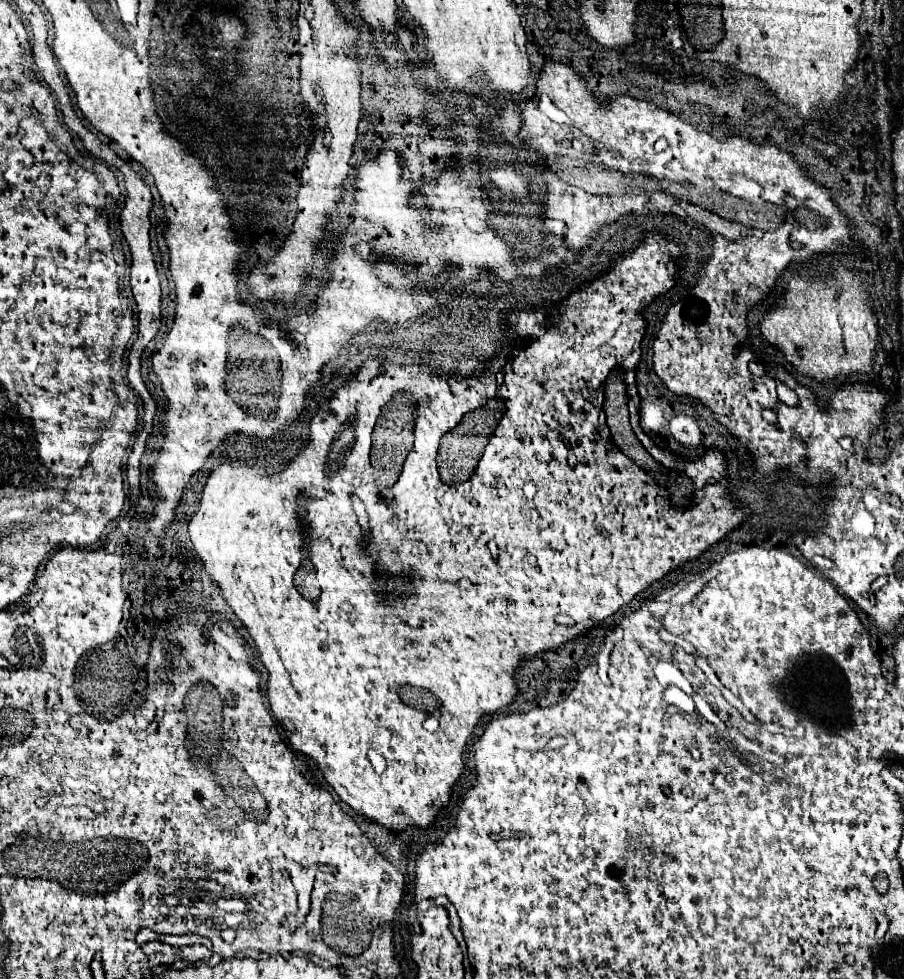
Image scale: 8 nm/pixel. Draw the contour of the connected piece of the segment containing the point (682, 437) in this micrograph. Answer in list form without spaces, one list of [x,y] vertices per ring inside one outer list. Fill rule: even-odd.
[[[678,414],[670,420],[670,434],[678,444],[686,448],[698,448],[700,438],[702,438],[698,422],[686,414]]]

